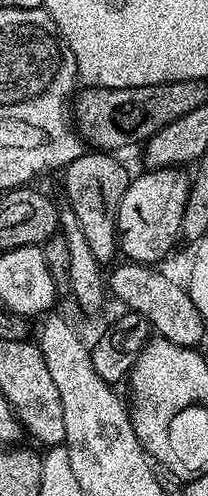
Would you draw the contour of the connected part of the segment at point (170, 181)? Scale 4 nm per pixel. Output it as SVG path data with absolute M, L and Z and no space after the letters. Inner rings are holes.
M167 166L157 170L145 169L131 179L122 196L122 204L118 204L118 216L116 217L116 233L118 235L118 250L125 259L141 264L160 264L175 244L176 238L181 237L182 212L186 208L188 199L188 187L190 185L190 174L187 169L179 166Z

